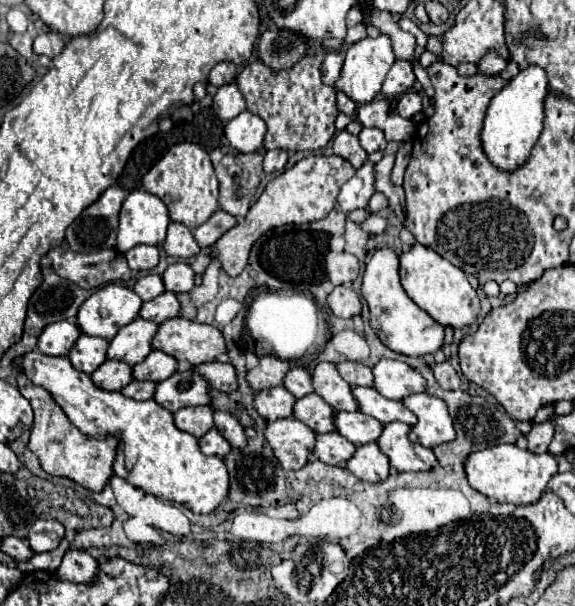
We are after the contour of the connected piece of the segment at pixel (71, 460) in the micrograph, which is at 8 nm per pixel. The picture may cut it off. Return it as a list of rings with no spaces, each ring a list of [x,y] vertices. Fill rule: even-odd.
[[[23,372],[17,374],[19,382],[19,392],[31,402],[33,412],[35,412],[35,422],[31,428],[31,438],[29,438],[29,448],[31,452],[39,458],[39,464],[45,472],[53,476],[63,476],[69,478],[87,490],[101,492],[103,486],[109,482],[113,476],[113,458],[115,458],[115,448],[117,448],[117,438],[107,436],[107,438],[91,438],[81,434],[65,416],[65,412],[57,406],[57,402],[51,398],[51,394],[35,386]]]

